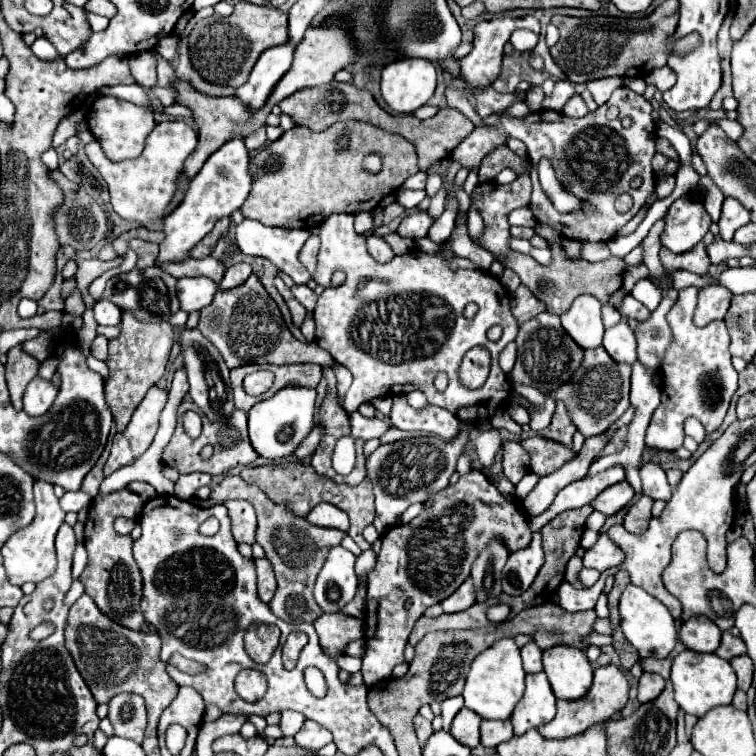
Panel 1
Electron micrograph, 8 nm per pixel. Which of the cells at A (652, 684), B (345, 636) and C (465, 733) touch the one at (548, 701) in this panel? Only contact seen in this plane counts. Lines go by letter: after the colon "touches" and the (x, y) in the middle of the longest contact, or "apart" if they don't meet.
A: apart
B: apart
C: apart

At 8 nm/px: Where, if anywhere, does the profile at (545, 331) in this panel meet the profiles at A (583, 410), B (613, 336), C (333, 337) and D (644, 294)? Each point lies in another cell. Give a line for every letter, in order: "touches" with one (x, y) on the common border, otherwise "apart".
A: touches (571, 377)
B: apart
C: touches (517, 332)
D: apart

